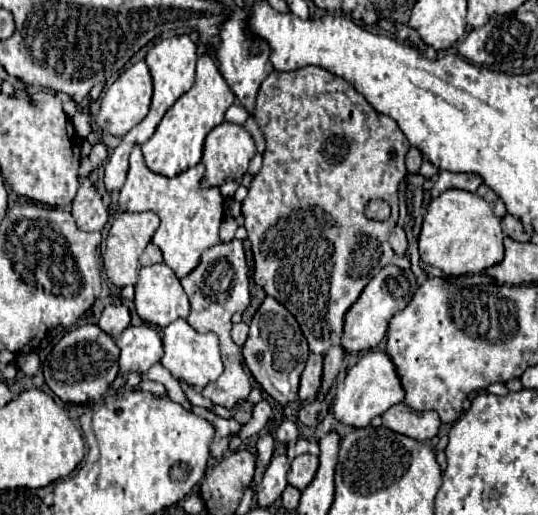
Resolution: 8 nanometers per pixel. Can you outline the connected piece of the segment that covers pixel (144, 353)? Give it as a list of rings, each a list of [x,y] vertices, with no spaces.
[[[150,324],[128,326],[116,340],[120,346],[120,372],[146,372],[150,366],[160,362],[162,336]]]

